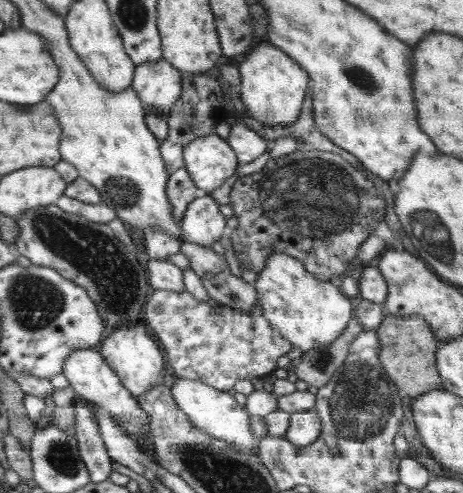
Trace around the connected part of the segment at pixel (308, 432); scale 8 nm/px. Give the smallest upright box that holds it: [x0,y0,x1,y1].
[284,409,321,448]

